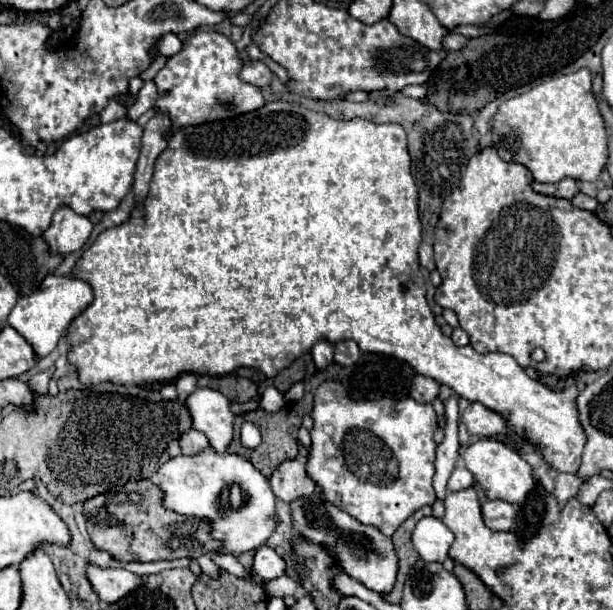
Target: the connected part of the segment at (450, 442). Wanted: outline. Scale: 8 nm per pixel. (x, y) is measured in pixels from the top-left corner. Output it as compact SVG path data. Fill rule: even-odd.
M457 395L449 397L445 401L445 415L447 415L447 427L445 427L445 439L437 445L437 459L435 459L435 477L433 487L437 491L437 497L445 497L445 485L451 477L451 471L457 465L459 459L459 439L457 439L457 423L459 423L459 411L457 411Z

